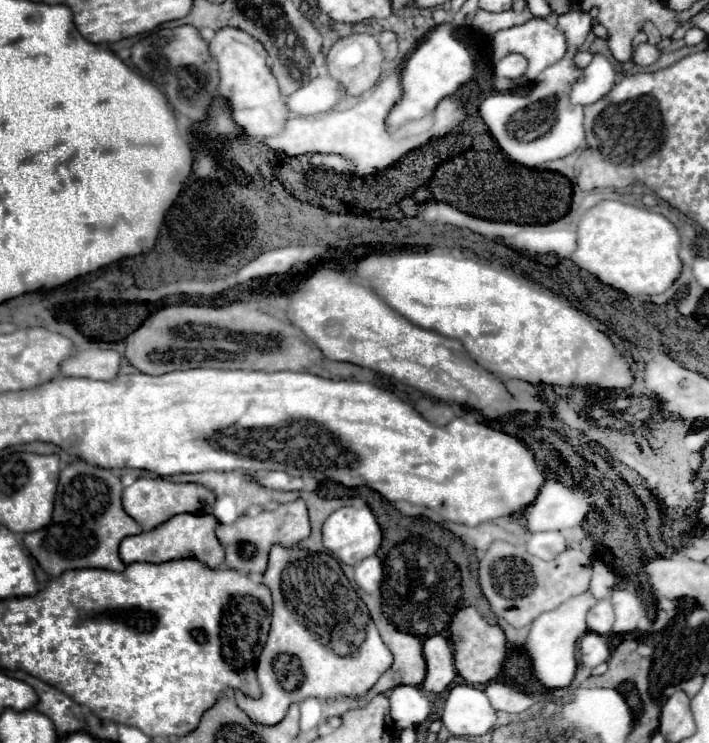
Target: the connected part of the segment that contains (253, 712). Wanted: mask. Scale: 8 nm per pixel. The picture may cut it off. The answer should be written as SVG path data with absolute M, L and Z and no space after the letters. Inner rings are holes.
M272 545L262 583L272 591L274 601L268 639L256 665L262 697L250 699L242 691L234 691L238 707L254 723L276 725L292 703L306 697L364 695L390 669L390 649L380 639L368 607L356 595L332 555ZM298 663L302 671L298 671Z

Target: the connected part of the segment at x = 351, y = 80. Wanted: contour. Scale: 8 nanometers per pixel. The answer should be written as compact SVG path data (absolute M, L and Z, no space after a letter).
M352 33L352 35L346 35L346 37L338 39L330 47L330 51L326 55L326 61L328 61L328 73L346 87L348 95L362 95L364 91L368 91L376 85L376 81L380 77L384 55L382 55L382 49L380 49L374 35Z

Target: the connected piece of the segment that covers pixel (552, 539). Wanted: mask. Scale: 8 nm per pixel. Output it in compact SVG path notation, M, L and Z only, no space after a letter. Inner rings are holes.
M558 531L548 533L532 533L532 537L526 543L526 551L540 559L554 559L566 549L566 541Z

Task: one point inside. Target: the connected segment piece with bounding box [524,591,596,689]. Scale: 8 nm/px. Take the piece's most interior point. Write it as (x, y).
(550, 646)

